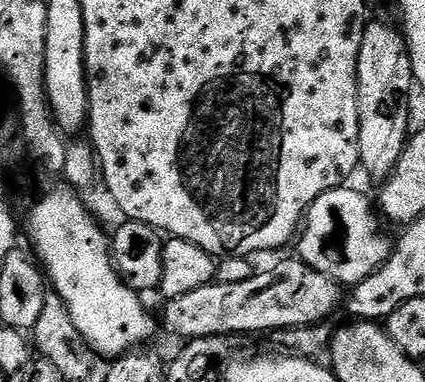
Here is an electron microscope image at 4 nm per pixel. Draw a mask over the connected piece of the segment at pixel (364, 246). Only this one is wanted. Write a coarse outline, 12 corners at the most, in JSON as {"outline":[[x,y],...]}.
{"outline":[[325,191],[307,208],[297,257],[354,287],[393,241],[365,194]]}

